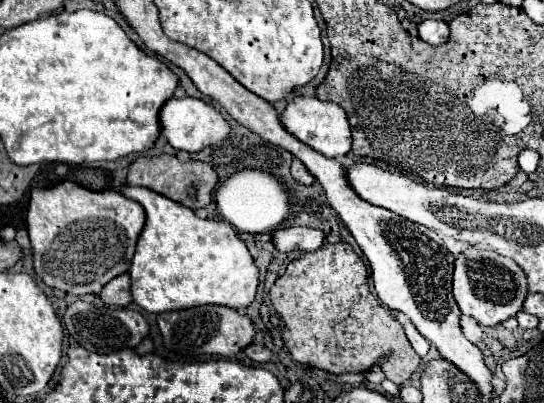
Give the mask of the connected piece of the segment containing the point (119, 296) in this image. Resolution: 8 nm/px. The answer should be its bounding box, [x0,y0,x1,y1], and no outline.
[99,274,131,306]

